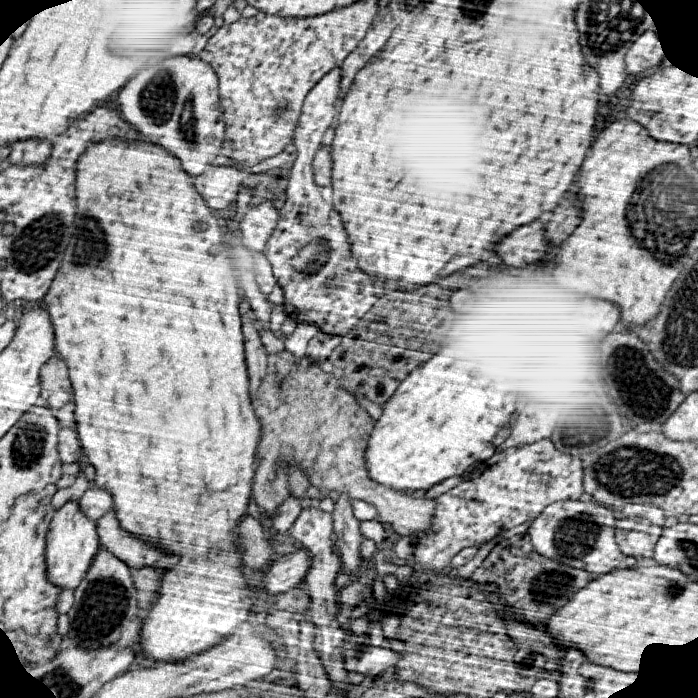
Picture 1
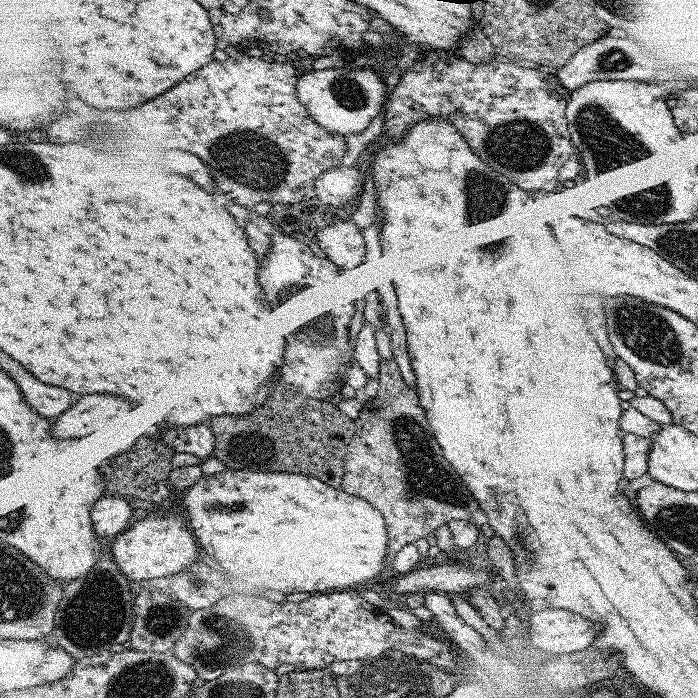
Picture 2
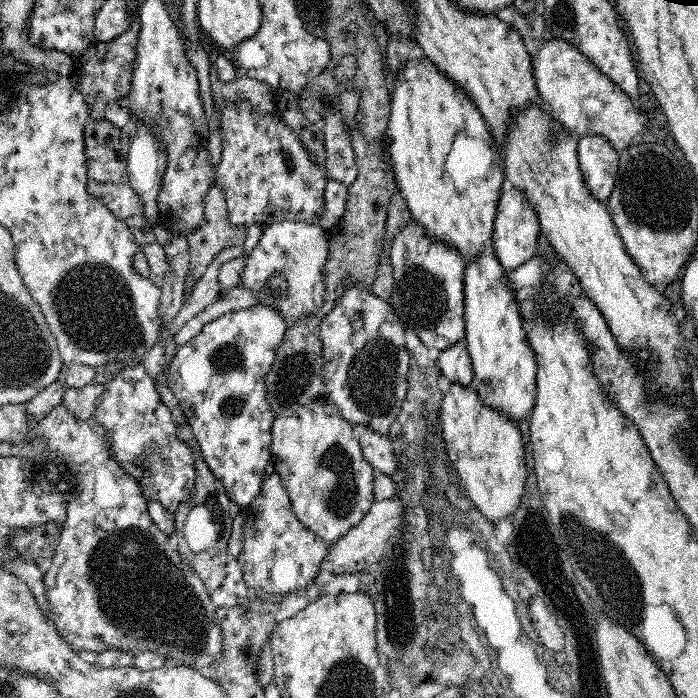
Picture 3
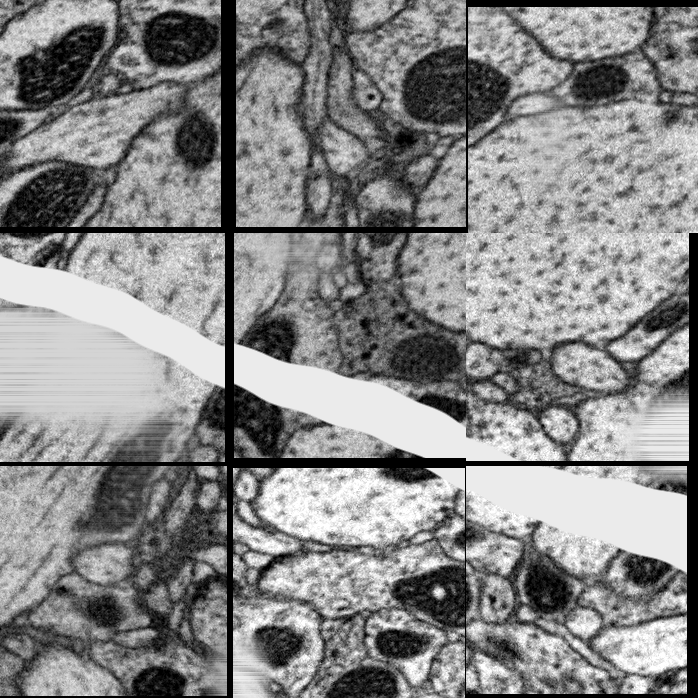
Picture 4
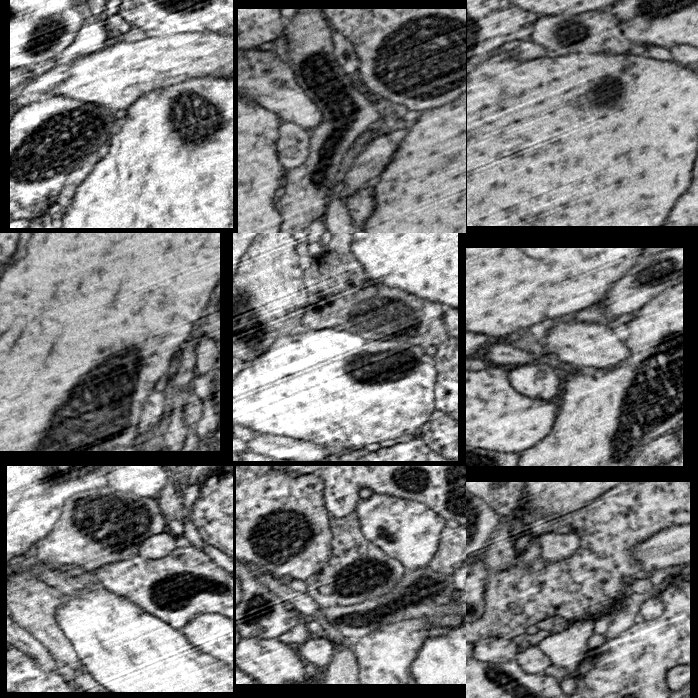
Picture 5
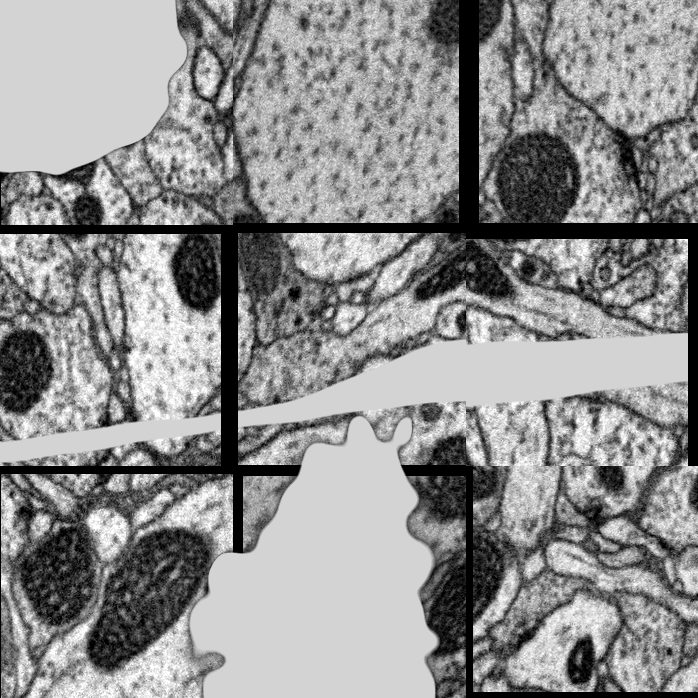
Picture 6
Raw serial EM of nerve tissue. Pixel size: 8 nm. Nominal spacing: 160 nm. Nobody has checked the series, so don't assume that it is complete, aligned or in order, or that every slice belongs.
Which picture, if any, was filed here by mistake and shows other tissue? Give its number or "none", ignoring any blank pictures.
3

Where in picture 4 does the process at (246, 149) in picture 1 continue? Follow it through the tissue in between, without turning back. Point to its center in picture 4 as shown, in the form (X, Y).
(446, 62)

